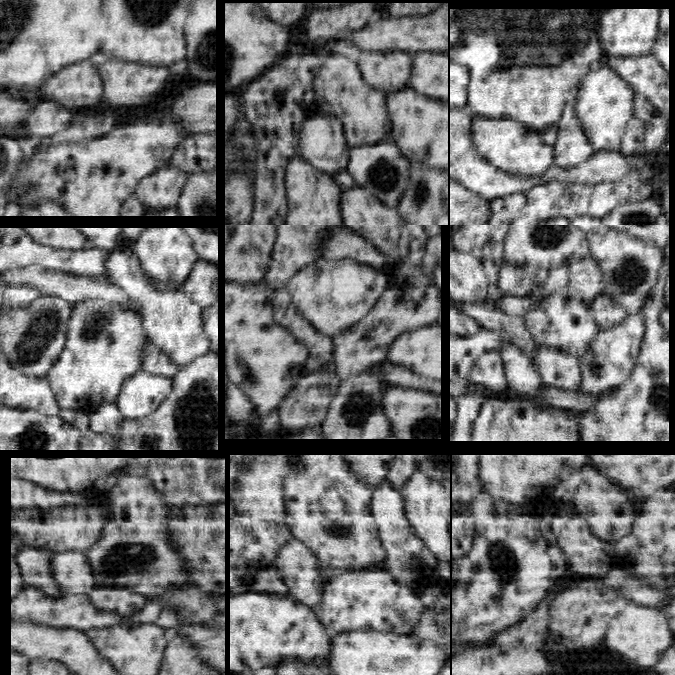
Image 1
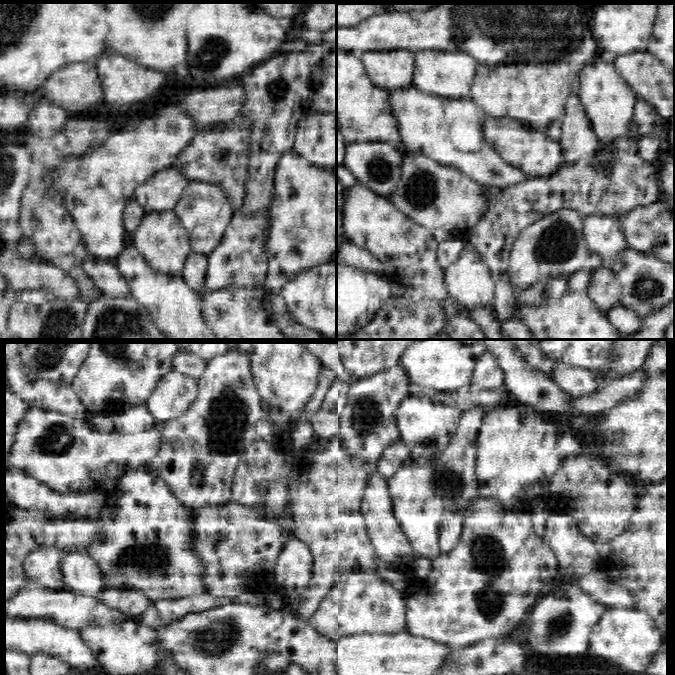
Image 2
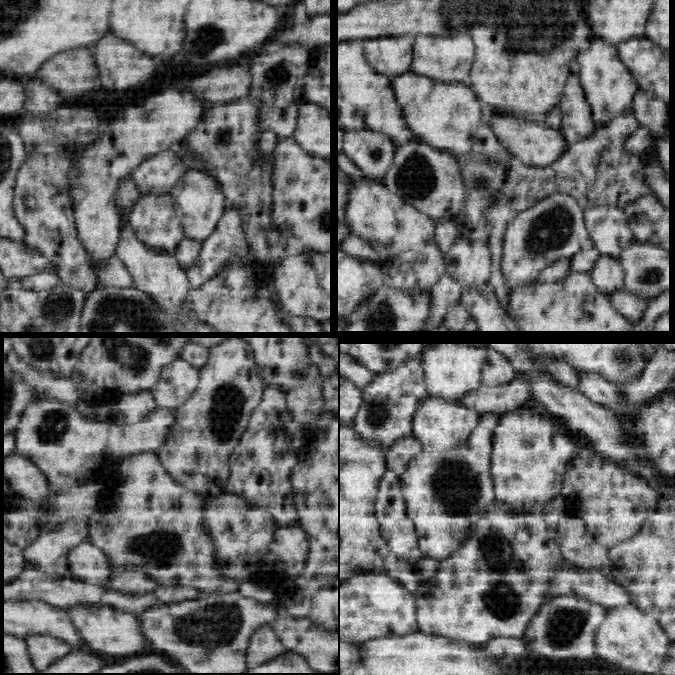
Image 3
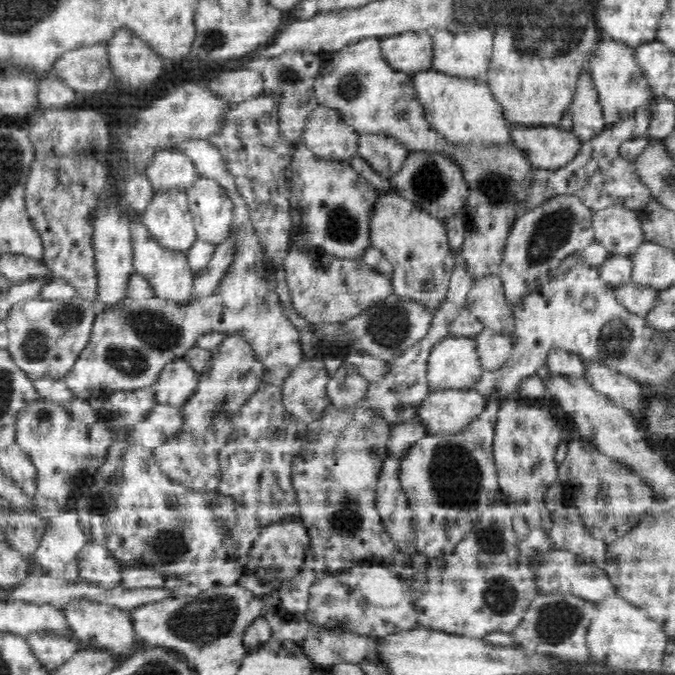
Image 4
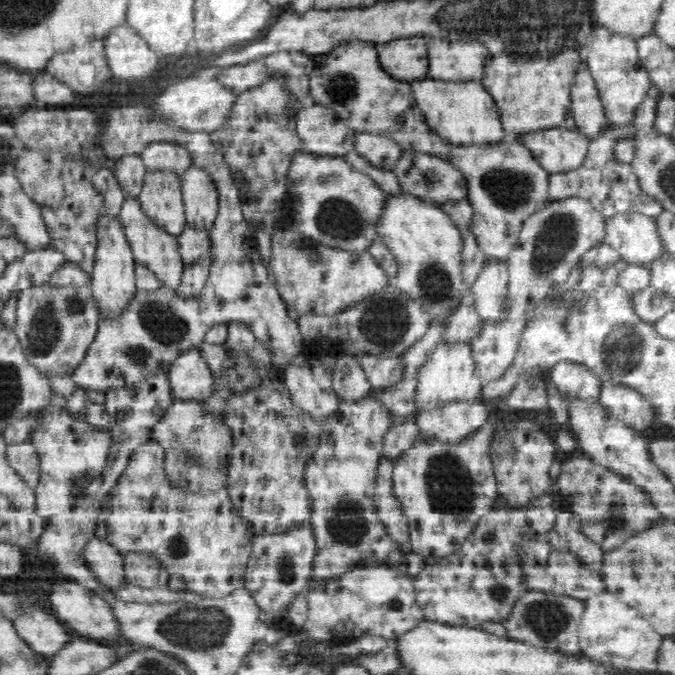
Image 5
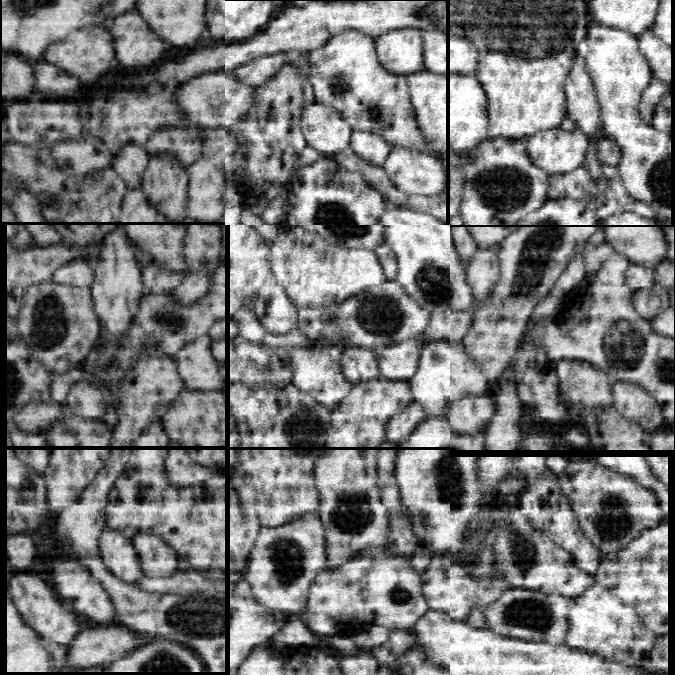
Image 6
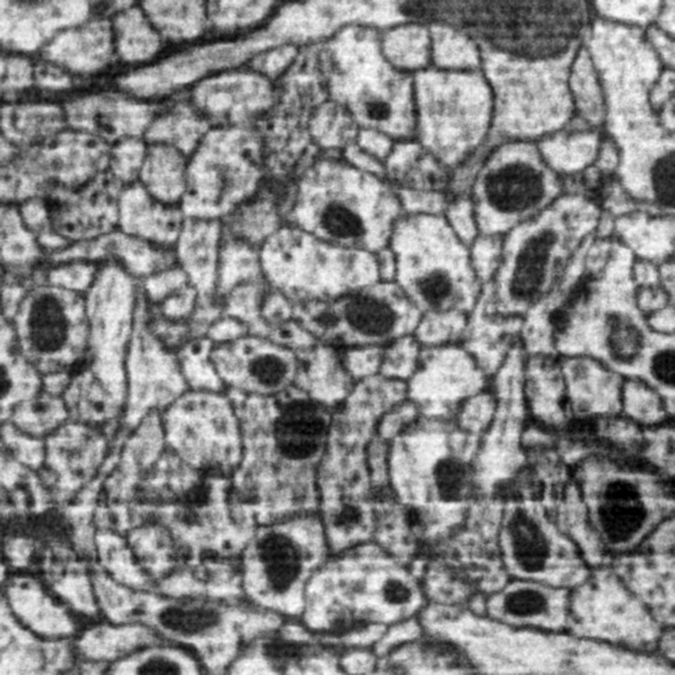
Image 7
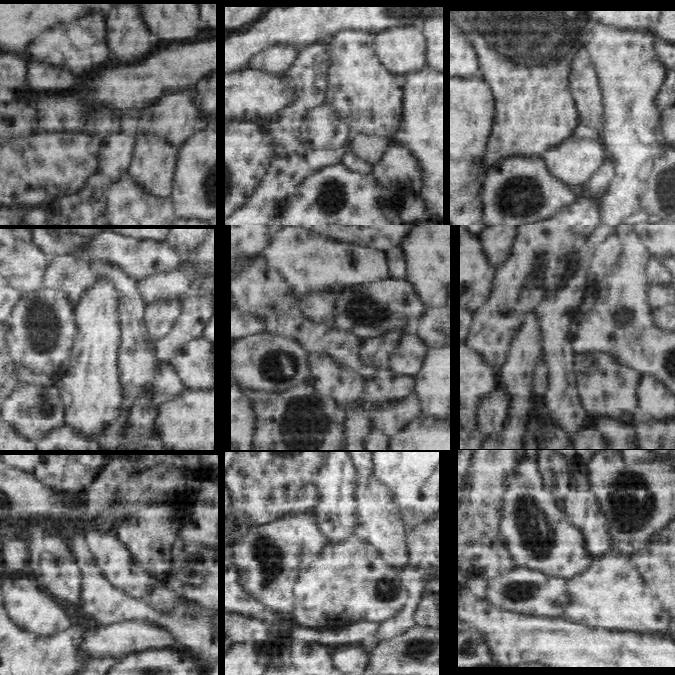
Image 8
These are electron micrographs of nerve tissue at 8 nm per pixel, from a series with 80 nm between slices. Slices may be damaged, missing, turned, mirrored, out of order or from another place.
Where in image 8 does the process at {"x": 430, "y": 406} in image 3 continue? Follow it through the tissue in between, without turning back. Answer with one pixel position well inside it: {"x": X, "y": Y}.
{"x": 493, "y": 414}

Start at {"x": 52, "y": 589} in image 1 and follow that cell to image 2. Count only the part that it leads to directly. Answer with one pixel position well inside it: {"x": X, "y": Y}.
{"x": 45, "y": 564}

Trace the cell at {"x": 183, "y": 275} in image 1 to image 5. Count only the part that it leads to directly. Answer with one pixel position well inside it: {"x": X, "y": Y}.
{"x": 161, "y": 194}

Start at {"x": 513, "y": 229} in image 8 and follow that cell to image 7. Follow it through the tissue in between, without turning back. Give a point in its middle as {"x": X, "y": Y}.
{"x": 487, "y": 251}

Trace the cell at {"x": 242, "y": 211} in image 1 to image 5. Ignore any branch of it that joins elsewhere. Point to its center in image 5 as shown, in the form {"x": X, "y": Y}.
{"x": 201, "y": 196}

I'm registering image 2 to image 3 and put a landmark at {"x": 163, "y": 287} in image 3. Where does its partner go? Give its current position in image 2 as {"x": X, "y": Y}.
{"x": 168, "y": 297}

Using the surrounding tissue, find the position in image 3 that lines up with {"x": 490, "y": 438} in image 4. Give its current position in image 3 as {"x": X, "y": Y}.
{"x": 492, "y": 450}

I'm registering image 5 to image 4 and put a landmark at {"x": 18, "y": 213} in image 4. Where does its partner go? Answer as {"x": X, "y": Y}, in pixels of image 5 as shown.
{"x": 17, "y": 201}

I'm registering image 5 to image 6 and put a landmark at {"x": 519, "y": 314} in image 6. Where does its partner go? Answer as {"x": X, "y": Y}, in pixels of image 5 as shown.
{"x": 524, "y": 313}

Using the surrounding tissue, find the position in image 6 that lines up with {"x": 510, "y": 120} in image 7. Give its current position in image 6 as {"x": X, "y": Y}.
{"x": 505, "y": 120}

